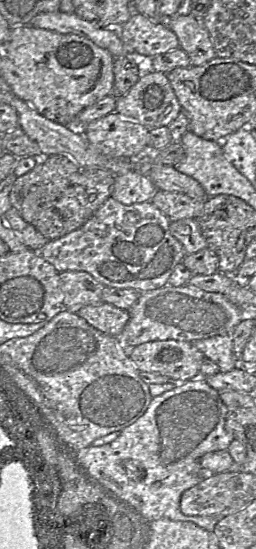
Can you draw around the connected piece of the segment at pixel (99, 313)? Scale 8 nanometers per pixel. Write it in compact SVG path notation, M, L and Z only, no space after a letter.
M106 302L83 306L75 313L95 329L110 336L118 336L130 318L128 310Z

